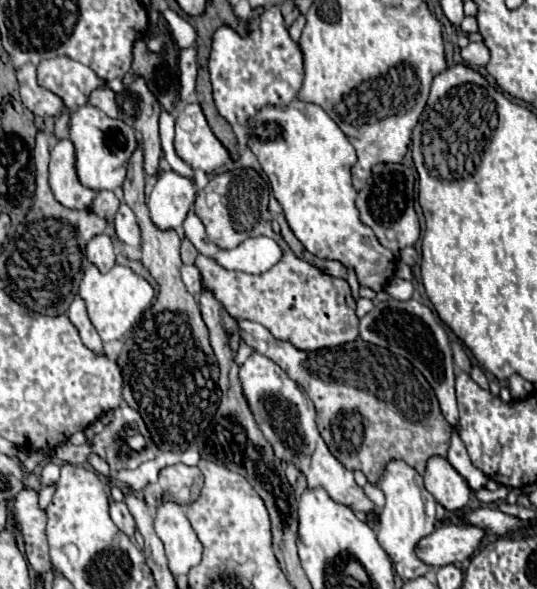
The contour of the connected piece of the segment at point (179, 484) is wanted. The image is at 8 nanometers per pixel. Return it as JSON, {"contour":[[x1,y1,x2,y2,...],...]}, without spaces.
{"contour":[[174,464,160,470,158,480,142,490,144,502,150,508,162,506,162,502,178,502,180,506,192,504,202,490,204,478,196,466]]}

